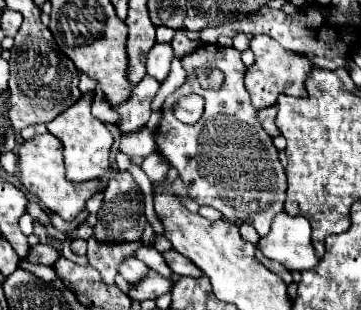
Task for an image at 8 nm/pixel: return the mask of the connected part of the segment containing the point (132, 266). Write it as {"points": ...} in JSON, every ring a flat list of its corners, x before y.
{"points":[[129,257,127,261,123,261,123,265,119,265,119,273,129,281,141,281,147,275,147,265,141,263,137,257]]}

